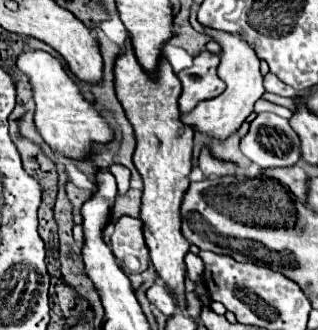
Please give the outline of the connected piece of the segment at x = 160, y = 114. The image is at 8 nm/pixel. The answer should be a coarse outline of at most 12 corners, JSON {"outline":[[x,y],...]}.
{"outline":[[128,51],[118,101],[134,127],[140,219],[158,277],[184,303],[180,203],[194,131],[170,63],[156,83]]}

